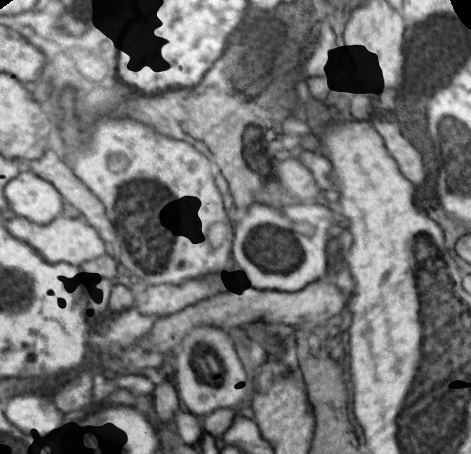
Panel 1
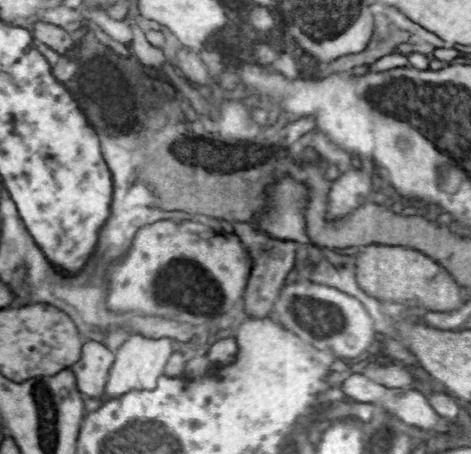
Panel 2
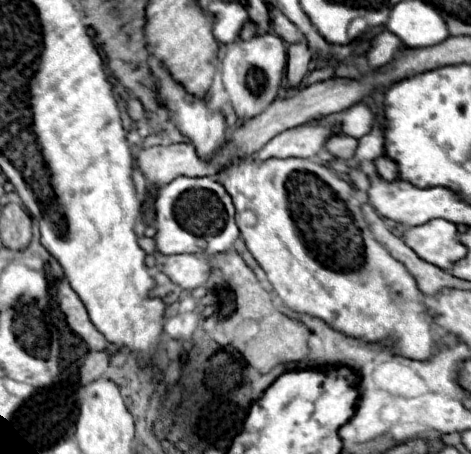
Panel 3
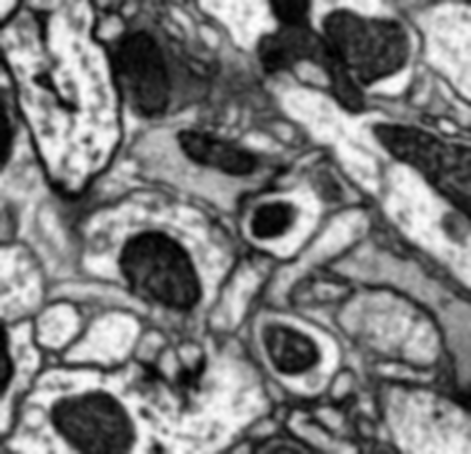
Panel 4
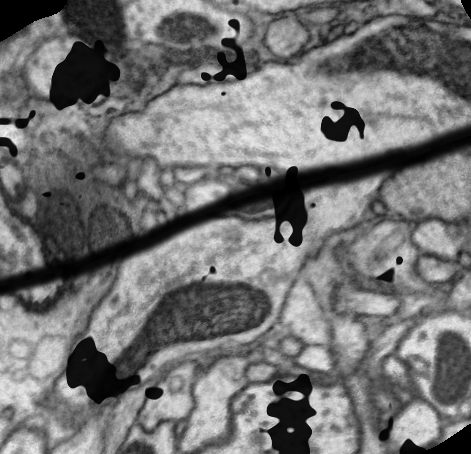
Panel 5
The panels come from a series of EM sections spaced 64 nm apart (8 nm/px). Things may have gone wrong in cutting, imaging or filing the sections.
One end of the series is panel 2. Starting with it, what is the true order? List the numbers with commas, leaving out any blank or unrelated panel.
2, 4, 1, 3, 5

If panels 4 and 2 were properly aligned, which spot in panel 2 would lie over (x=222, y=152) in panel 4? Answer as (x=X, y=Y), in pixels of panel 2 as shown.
(x=208, y=157)

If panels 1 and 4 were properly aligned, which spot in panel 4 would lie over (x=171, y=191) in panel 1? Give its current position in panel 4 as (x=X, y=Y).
(x=153, y=229)

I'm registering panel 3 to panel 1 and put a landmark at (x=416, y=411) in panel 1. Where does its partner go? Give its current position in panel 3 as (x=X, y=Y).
(x=26, y=59)

